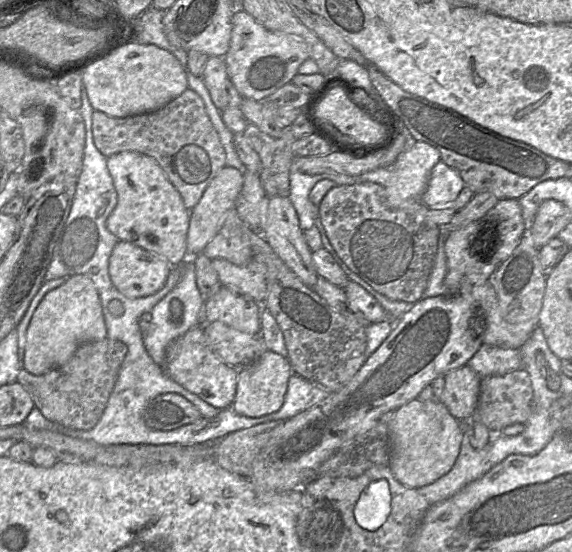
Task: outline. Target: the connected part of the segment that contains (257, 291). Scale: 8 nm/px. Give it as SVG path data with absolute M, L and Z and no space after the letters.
M221 258L211 259L211 263L221 286L258 304L263 303L267 294L266 268L263 264L253 258L242 266Z

